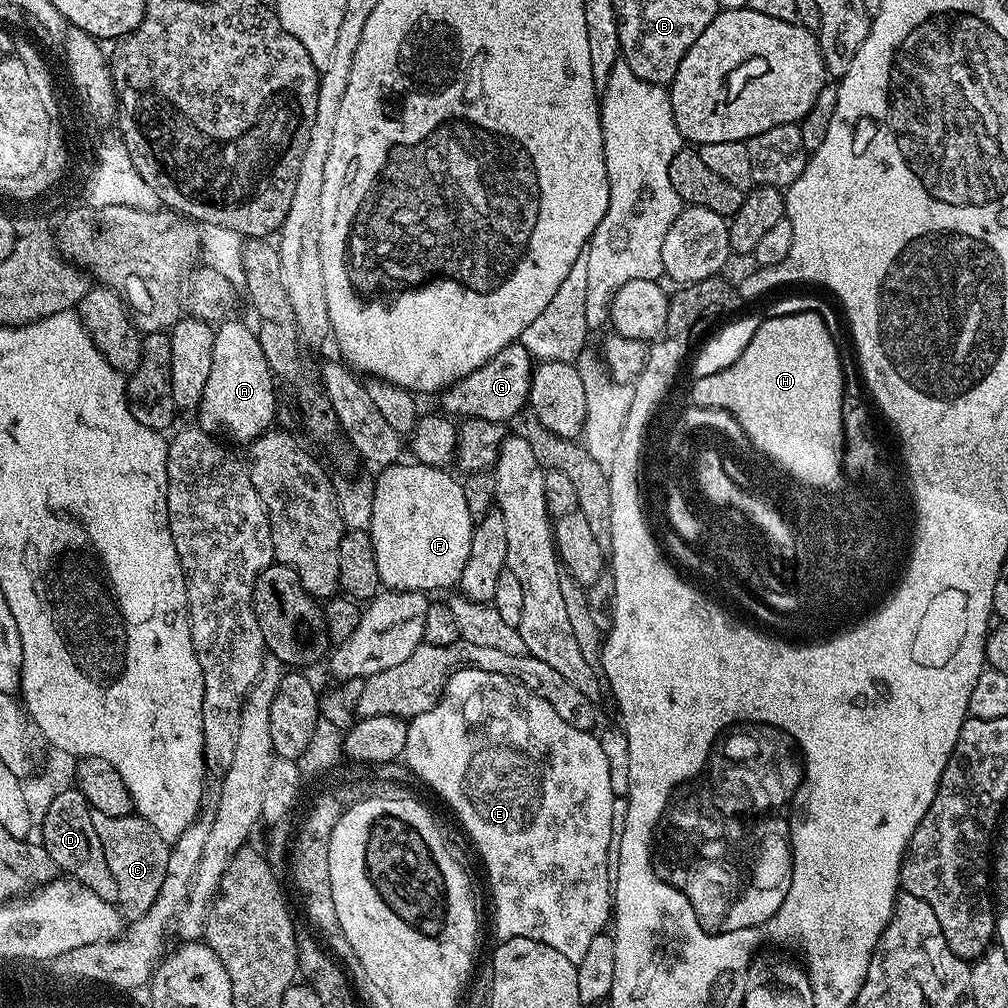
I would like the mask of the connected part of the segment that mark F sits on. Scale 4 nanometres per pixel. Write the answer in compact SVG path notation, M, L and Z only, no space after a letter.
M397 462L381 469L373 483L373 504L369 534L373 544L379 583L389 591L431 592L436 588L455 587L470 554L475 521L467 509L463 483L445 469Z

